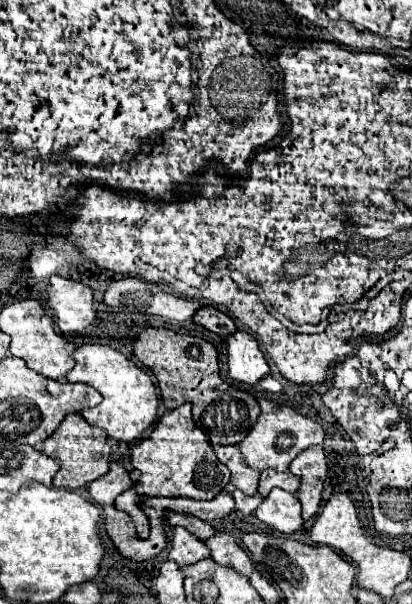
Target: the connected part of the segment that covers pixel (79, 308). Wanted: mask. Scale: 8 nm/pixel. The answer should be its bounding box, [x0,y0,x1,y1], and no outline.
[47,277,95,335]

